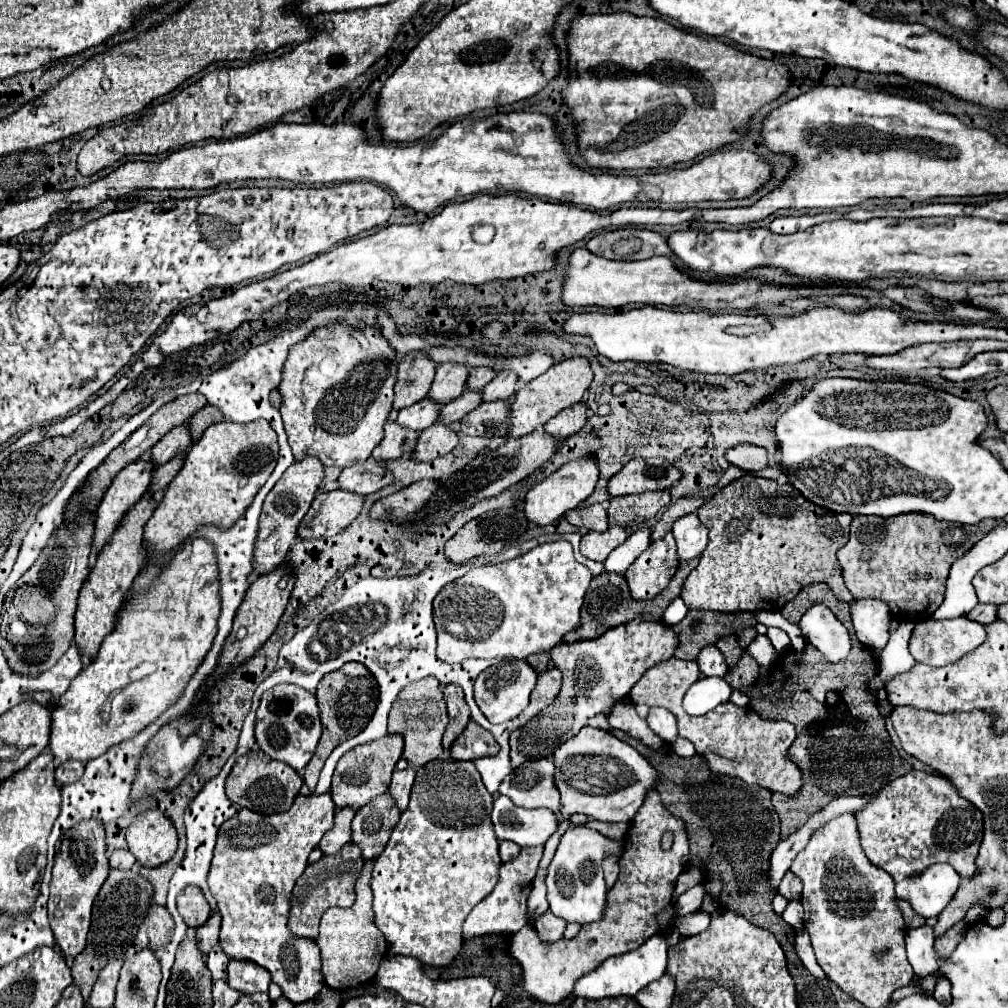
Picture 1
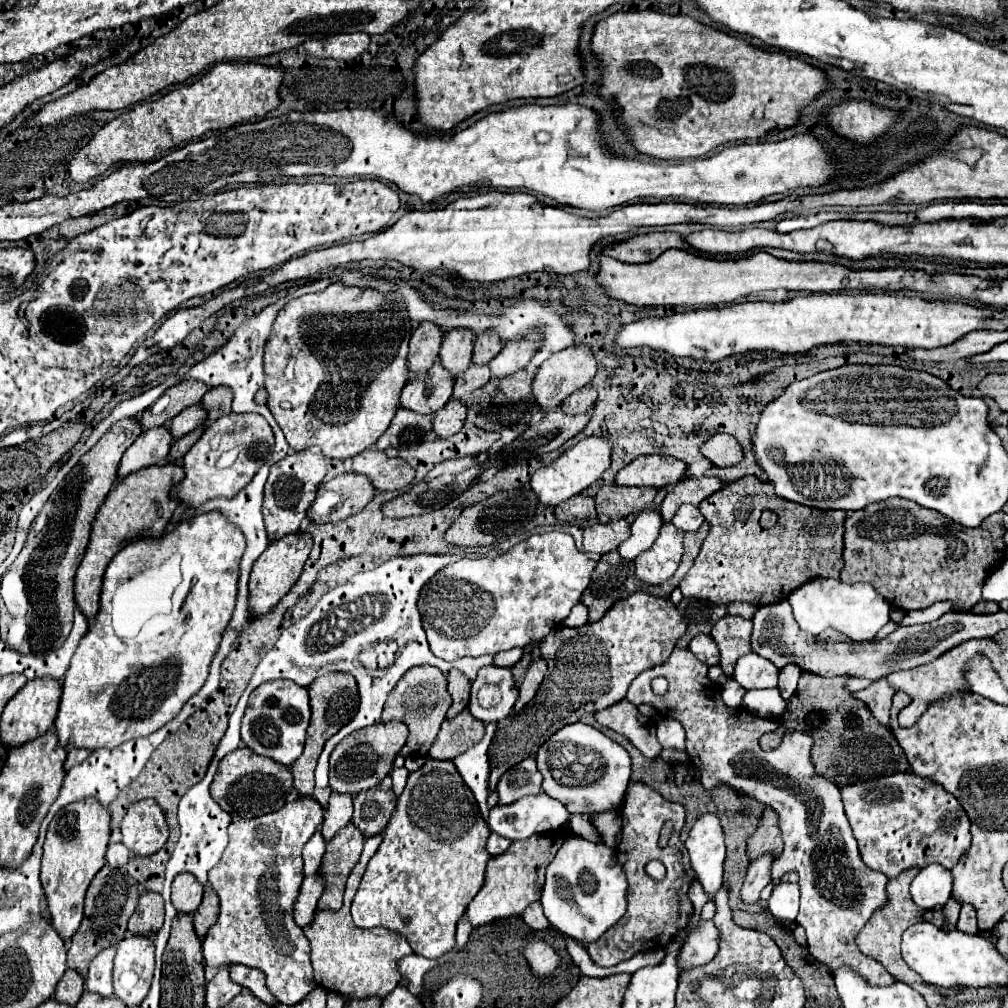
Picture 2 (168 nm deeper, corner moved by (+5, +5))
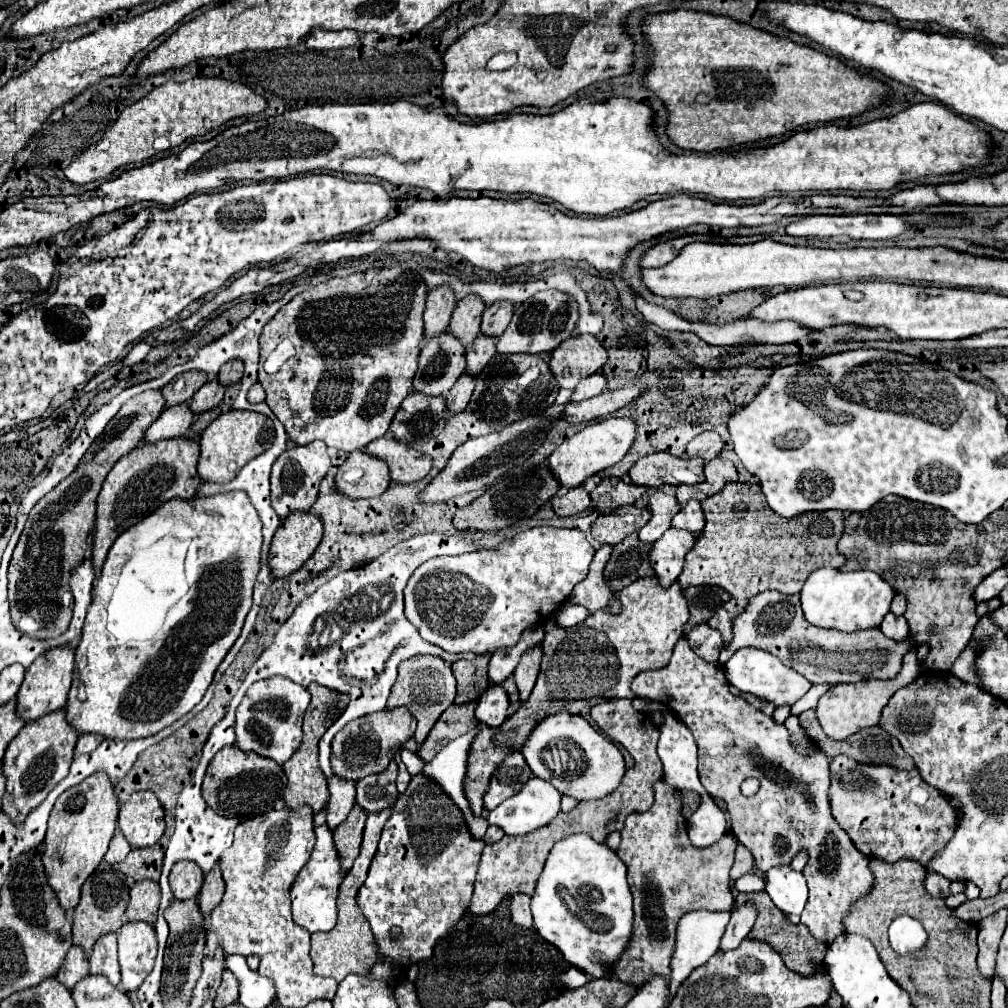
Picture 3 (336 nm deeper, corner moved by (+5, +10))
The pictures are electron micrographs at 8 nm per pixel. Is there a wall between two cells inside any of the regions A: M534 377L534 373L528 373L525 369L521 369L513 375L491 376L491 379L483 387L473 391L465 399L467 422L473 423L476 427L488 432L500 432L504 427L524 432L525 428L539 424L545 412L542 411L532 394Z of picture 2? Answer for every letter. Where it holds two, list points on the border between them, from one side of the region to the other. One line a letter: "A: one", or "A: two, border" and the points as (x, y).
A: one

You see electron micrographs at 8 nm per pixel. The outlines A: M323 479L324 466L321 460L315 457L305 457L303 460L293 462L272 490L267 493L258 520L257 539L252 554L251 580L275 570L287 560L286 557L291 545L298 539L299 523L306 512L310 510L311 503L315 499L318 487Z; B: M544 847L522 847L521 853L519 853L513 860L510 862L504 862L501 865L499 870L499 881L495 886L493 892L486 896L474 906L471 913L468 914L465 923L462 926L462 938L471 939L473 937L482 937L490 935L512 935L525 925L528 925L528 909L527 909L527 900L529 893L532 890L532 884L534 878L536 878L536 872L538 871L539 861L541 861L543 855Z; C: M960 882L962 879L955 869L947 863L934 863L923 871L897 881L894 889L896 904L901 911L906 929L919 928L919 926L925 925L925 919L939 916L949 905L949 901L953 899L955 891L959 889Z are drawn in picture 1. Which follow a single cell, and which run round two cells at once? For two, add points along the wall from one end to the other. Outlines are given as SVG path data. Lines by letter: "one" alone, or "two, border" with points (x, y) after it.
A: one
B: one
C: two, border (896, 898), (901, 897), (904, 899), (924, 919)

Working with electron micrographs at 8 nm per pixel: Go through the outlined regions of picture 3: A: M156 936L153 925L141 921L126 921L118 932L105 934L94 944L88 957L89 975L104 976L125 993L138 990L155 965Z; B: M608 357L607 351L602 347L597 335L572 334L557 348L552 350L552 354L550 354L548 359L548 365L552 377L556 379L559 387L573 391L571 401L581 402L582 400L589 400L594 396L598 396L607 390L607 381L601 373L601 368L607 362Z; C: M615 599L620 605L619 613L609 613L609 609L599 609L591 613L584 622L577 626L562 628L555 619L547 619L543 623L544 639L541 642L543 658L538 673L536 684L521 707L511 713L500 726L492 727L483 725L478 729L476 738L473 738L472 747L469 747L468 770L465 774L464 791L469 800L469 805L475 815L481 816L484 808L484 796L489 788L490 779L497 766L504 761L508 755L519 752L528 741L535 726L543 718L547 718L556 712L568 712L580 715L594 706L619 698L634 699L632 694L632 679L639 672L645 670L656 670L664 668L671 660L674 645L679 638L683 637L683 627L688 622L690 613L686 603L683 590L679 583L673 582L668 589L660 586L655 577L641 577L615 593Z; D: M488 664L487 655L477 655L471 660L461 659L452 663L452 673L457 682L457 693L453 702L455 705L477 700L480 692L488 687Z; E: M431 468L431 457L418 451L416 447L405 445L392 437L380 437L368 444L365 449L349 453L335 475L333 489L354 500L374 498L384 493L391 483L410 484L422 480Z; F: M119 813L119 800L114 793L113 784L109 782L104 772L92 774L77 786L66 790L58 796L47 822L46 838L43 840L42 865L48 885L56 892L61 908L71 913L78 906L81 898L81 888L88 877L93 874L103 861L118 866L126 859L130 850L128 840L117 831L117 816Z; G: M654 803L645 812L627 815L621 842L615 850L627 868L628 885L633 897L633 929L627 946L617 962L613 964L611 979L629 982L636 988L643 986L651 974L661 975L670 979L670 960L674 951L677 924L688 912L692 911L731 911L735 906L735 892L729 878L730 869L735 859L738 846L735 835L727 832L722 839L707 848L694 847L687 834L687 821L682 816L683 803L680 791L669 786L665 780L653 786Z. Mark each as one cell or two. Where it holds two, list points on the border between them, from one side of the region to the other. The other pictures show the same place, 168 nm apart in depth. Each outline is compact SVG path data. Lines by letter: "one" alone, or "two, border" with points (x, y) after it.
A: two, border (115, 933), (116, 954), (120, 971), (119, 986)
B: two, border (600, 371), (595, 371), (584, 377), (573, 388), (573, 391)
C: one
D: one
E: two, border (365, 449), (367, 453), (378, 457), (386, 464), (390, 483)
F: two, border (116, 830), (109, 841), (102, 858), (103, 860)
G: one

